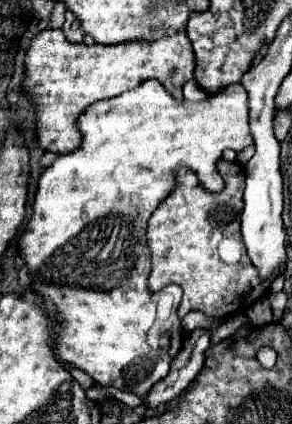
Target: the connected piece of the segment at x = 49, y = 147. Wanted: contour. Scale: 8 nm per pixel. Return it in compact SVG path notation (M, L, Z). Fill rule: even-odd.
M42 30L30 42L24 60L24 92L32 96L36 112L38 146L54 154L70 154L78 148L78 116L96 100L114 98L136 88L148 78L158 78L162 86L182 102L182 86L194 76L196 58L186 34L166 36L158 42L126 42L114 46L70 44L62 30Z

